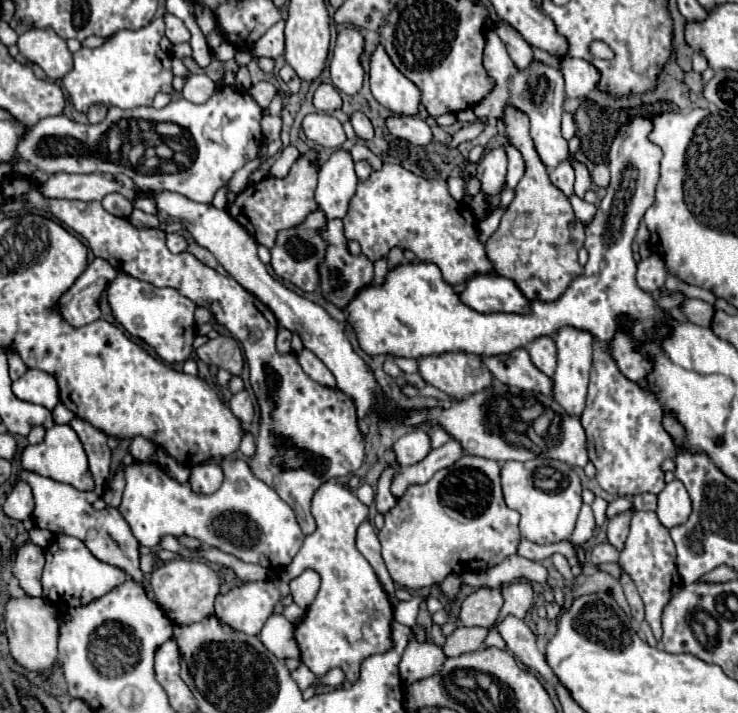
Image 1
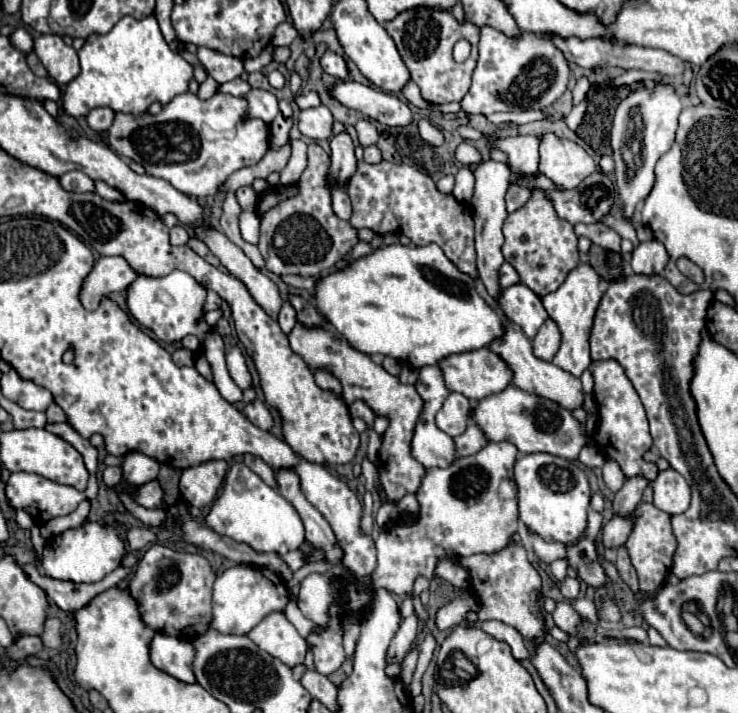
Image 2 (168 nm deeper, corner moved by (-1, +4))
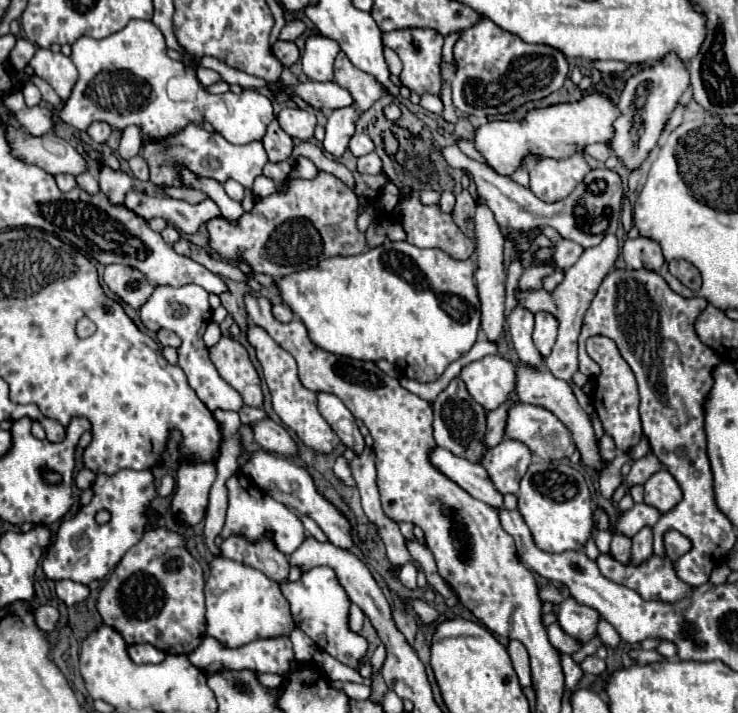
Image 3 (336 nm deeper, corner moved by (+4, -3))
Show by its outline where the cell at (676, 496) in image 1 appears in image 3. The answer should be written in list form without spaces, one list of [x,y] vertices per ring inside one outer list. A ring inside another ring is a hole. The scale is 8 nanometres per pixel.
[[[663,469],[651,475],[645,483],[645,503],[657,507],[661,513],[667,513],[673,505],[681,501],[681,489],[675,477]]]

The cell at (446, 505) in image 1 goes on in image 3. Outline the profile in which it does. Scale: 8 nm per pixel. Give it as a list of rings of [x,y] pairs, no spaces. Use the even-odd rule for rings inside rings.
[[[503,439],[501,445],[487,451],[481,463],[489,471],[489,477],[493,477],[497,491],[507,495],[519,493],[519,481],[531,465],[531,459],[533,453],[525,443],[515,439]]]

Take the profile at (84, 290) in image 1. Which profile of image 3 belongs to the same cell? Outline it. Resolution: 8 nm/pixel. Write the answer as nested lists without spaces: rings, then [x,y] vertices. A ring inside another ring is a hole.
[[[107,265],[103,275],[109,289],[135,309],[139,309],[155,291],[143,273],[129,265]]]

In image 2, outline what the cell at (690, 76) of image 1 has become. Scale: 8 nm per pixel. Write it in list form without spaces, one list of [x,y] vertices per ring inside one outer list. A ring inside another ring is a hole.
[[[542,34],[542,38],[552,40],[552,44],[564,54],[564,58],[568,62],[574,62],[582,68],[594,68],[594,66],[620,66],[624,70],[646,70],[646,72],[660,72],[660,74],[668,74],[668,76],[682,76],[684,74],[684,62],[678,56],[672,56],[666,50],[656,50],[656,48],[644,48],[644,46],[620,46],[620,44],[610,44],[598,38],[586,38],[580,40],[576,36],[570,38],[560,38],[560,36],[552,36],[552,34]]]

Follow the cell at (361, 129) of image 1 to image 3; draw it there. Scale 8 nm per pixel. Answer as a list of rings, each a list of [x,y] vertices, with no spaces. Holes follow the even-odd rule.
[[[355,133],[349,141],[349,151],[355,155],[355,157],[361,157],[361,155],[367,155],[373,151],[373,141],[369,135],[365,133]]]

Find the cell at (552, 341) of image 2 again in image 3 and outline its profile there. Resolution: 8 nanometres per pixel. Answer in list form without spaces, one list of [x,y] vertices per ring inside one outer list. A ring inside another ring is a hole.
[[[539,311],[535,313],[535,331],[533,331],[533,341],[535,341],[535,347],[539,349],[539,353],[543,357],[547,357],[555,345],[555,339],[557,339],[557,319],[553,313],[547,313],[547,311]]]

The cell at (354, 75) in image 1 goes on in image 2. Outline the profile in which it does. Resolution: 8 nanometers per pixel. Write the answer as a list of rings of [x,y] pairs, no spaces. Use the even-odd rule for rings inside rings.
[[[326,52],[320,62],[322,62],[322,68],[324,68],[330,76],[340,78],[340,80],[346,80],[346,78],[348,78],[348,66],[346,66],[346,62],[344,62],[342,56],[338,56],[338,54],[334,54],[334,52]]]

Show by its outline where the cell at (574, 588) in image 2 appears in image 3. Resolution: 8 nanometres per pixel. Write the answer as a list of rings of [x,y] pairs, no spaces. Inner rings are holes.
[[[565,599],[559,604],[559,625],[561,625],[561,629],[567,635],[575,637],[581,645],[585,645],[587,641],[593,639],[593,635],[597,633],[600,617],[601,615],[598,611],[591,607],[580,605],[574,599]]]

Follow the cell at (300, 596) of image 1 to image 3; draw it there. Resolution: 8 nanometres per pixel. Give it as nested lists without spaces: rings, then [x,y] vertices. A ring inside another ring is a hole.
[[[313,567],[305,571],[299,581],[281,583],[281,593],[291,605],[291,615],[293,615],[295,625],[301,631],[305,631],[321,651],[333,655],[347,667],[353,667],[353,669],[359,667],[359,663],[367,657],[369,643],[365,637],[349,629],[351,601],[331,567]]]

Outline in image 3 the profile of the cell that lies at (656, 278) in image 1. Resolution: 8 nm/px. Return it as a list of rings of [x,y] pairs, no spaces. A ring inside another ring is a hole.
[[[647,237],[627,239],[623,245],[623,259],[631,269],[649,269],[659,271],[663,265],[663,253],[657,241]]]

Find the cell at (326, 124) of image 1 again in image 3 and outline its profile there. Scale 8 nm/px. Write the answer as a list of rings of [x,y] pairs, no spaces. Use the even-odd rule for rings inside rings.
[[[283,107],[277,113],[277,121],[289,137],[297,137],[301,141],[313,139],[313,131],[317,125],[313,111],[299,109],[299,107]]]

